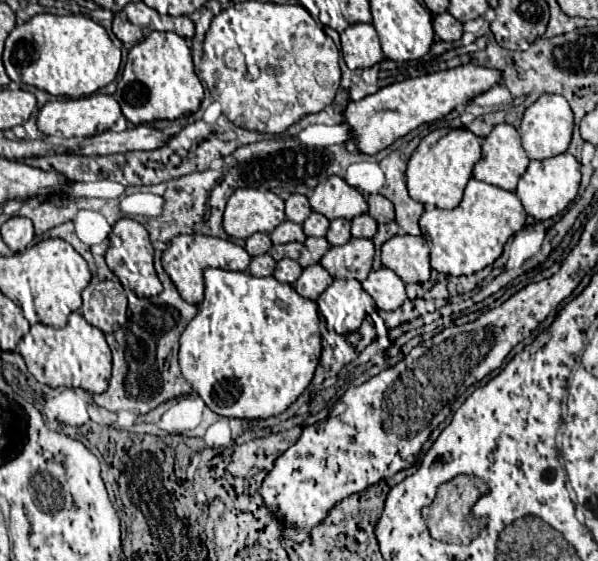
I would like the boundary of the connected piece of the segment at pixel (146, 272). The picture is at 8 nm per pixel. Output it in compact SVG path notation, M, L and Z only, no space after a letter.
M121 218L115 222L109 240L111 244L105 254L105 260L107 266L113 270L113 274L121 280L123 288L133 290L137 296L157 296L161 292L161 282L153 268L153 246L149 242L149 234L145 226L131 218Z

